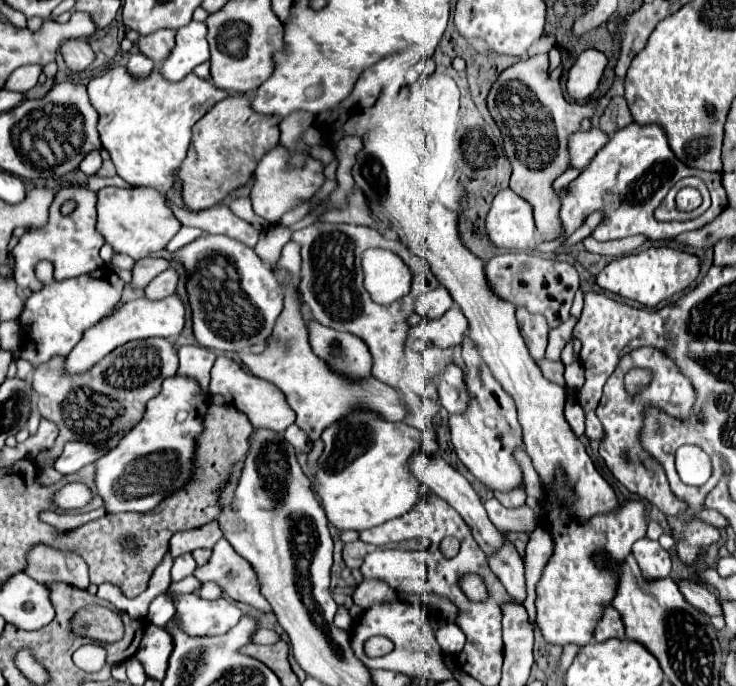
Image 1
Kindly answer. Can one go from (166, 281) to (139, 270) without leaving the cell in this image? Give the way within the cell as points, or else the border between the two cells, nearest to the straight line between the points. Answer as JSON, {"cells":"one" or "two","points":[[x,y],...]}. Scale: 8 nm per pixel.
{"cells":"two","points":[[141,292],[152,279],[156,278],[156,275],[173,267]]}

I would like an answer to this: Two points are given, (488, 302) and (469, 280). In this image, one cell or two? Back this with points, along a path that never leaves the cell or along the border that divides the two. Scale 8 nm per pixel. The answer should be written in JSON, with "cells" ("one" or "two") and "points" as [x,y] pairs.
{"cells":"one","points":[[479,292]]}

